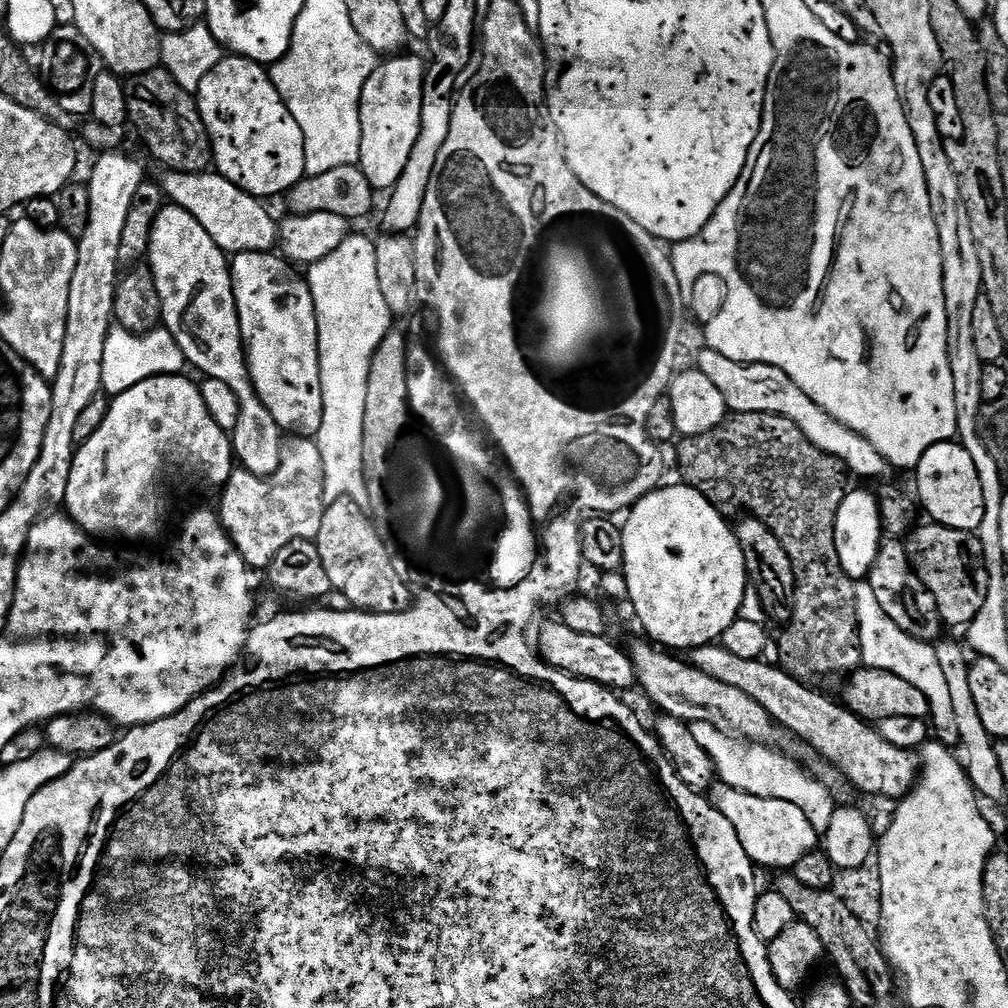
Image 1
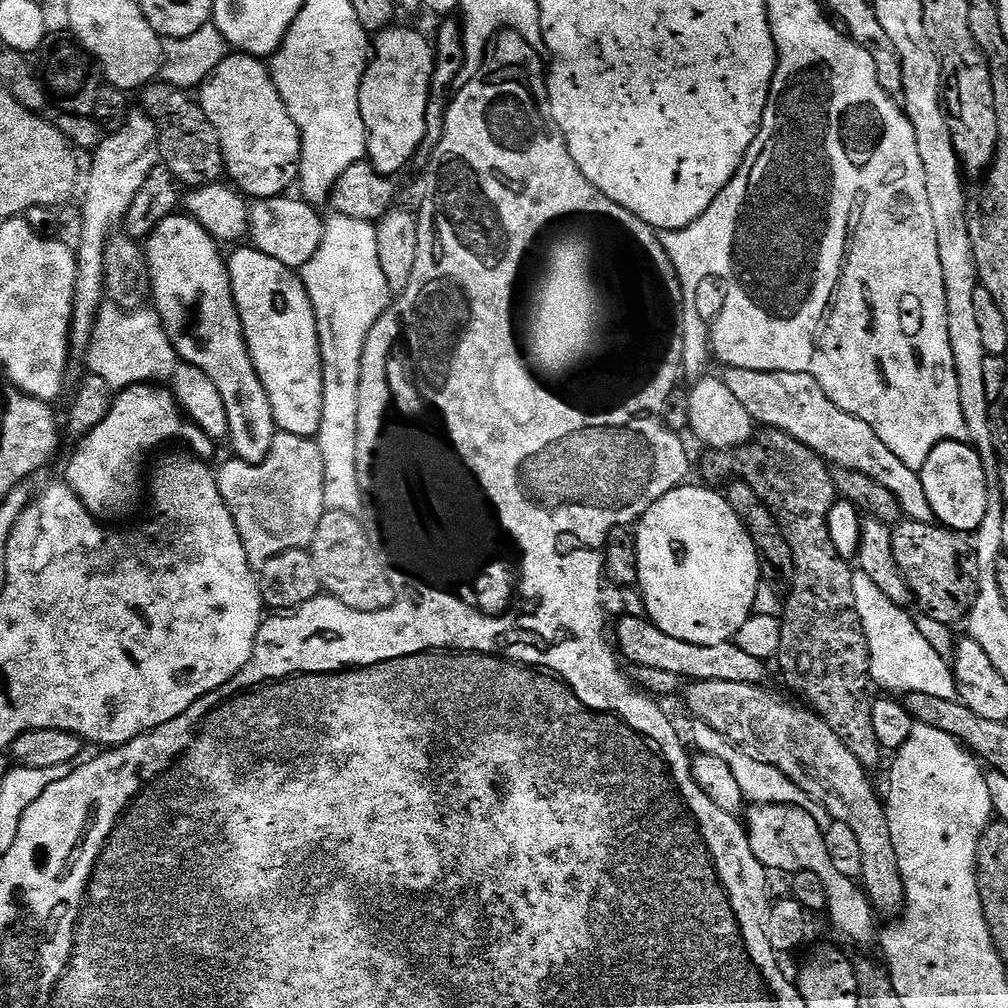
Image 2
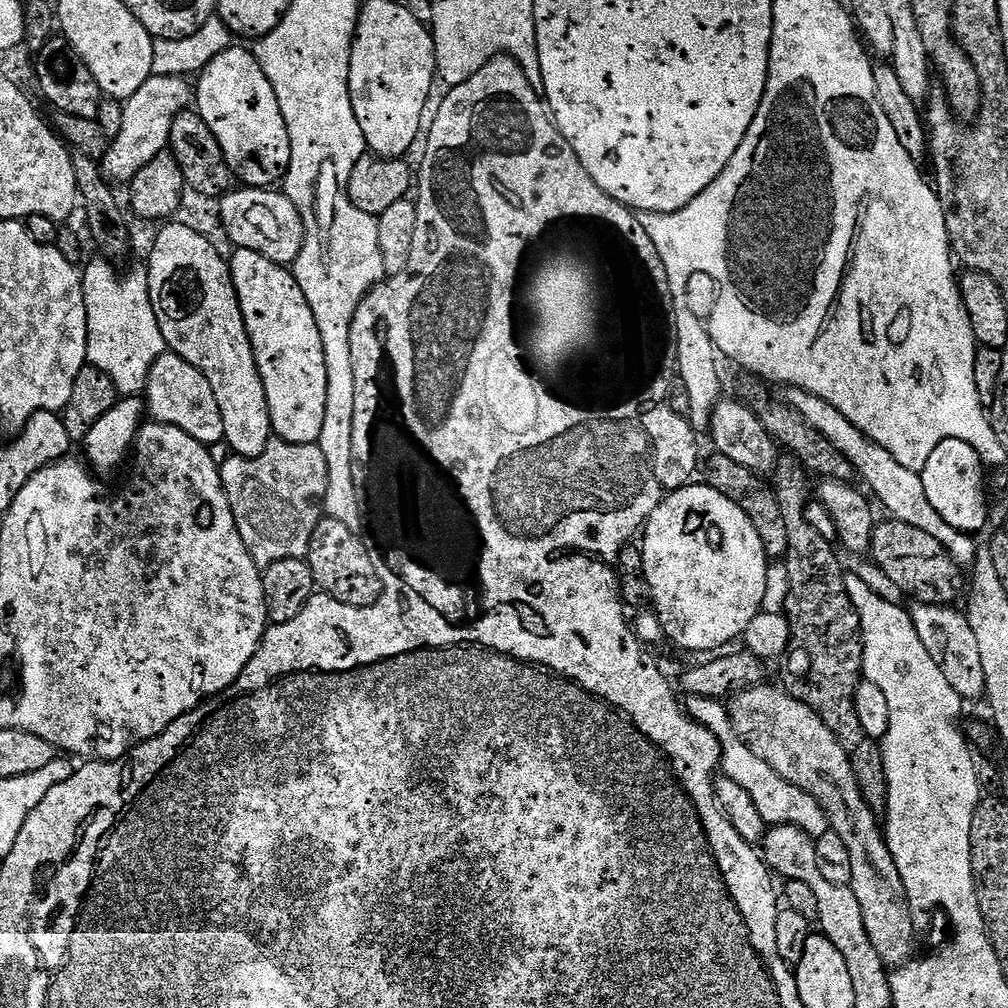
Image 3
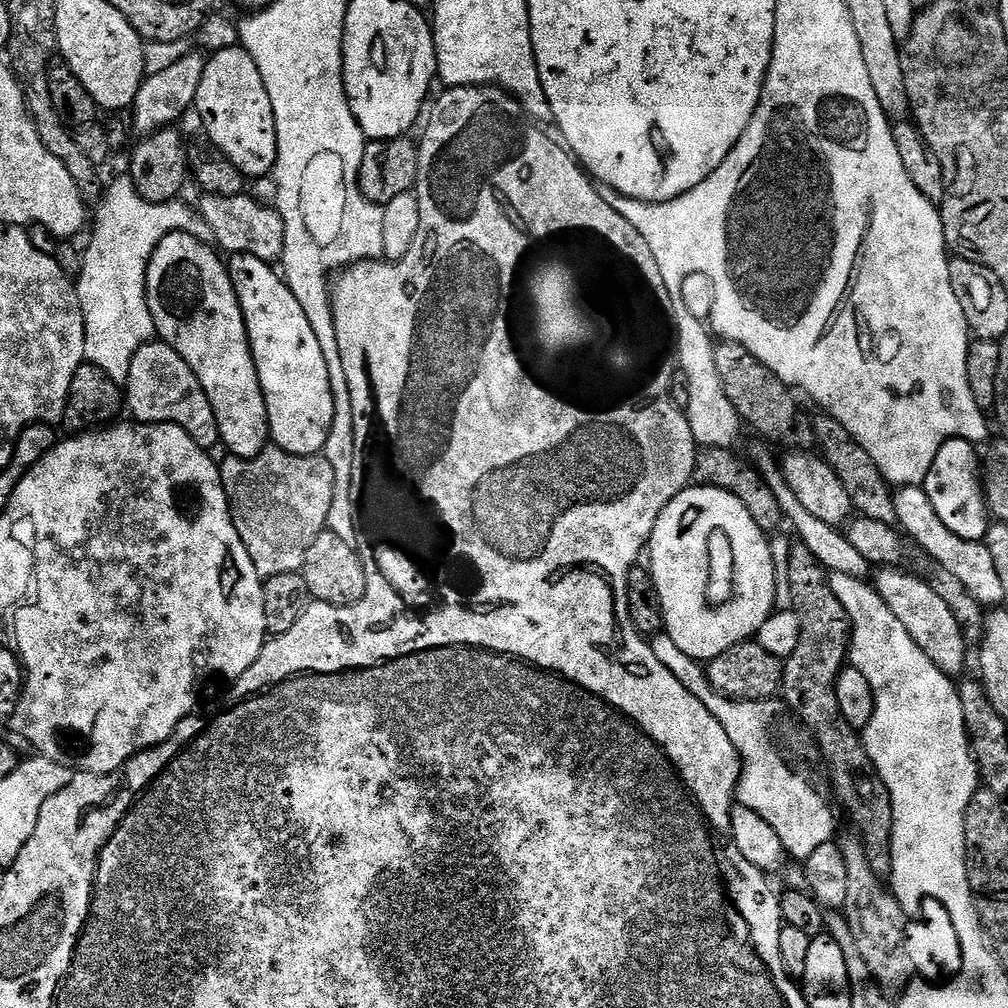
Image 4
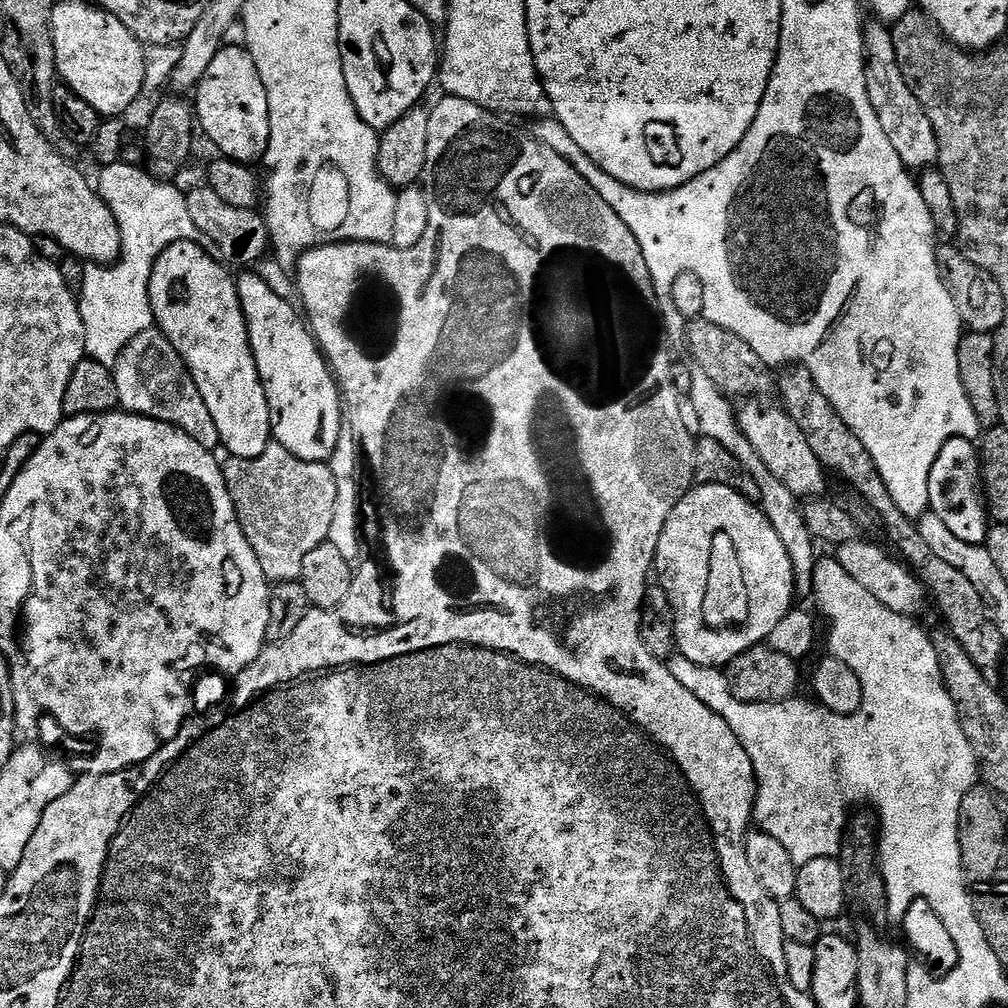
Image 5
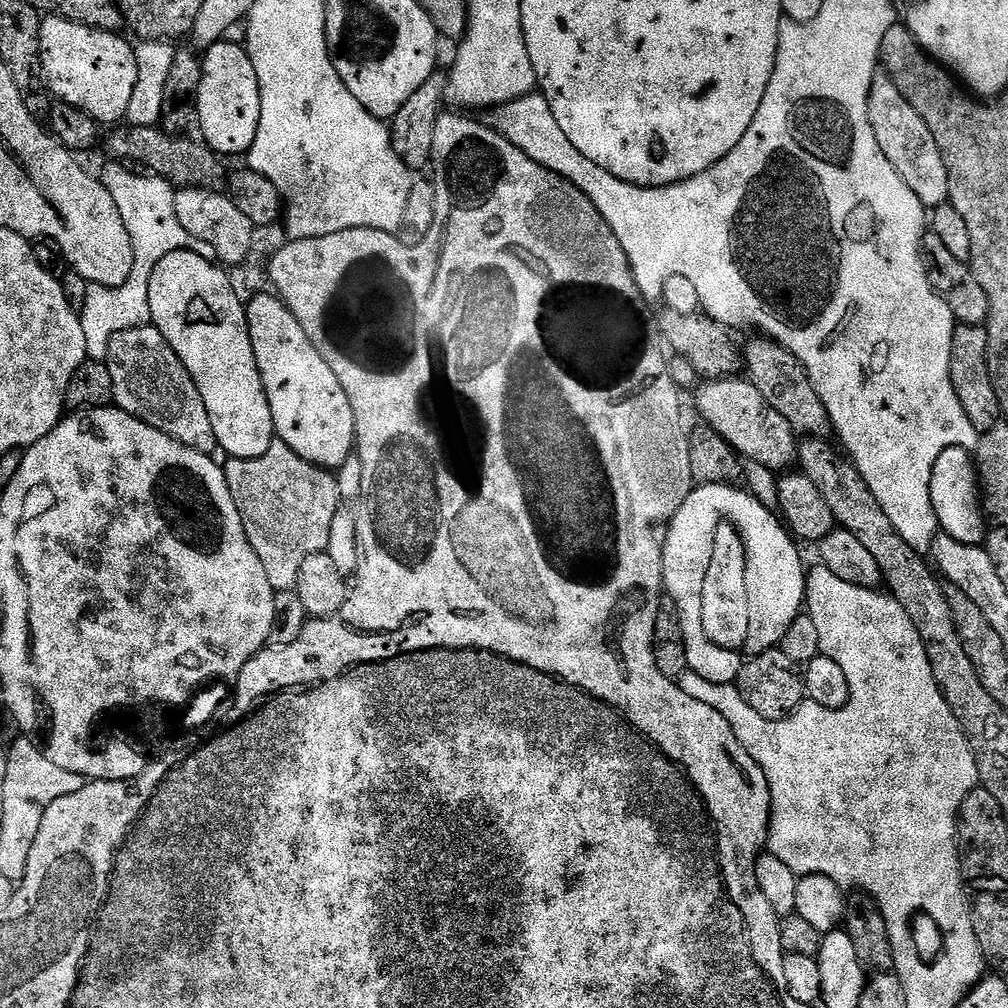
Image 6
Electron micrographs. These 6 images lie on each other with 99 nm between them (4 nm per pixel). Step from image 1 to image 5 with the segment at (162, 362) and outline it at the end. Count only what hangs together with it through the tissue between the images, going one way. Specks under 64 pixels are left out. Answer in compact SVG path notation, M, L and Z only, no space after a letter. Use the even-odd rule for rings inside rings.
M120 161L107 164L99 169L100 176L96 181L96 189L100 197L107 202L107 206L118 222L120 238L120 256L111 266L101 264L88 264L83 274L83 286L78 293L78 303L82 314L84 330L85 355L96 363L113 369L122 350L128 345L130 339L144 333L153 327L155 316L149 298L150 274L154 262L170 245L180 241L192 241L203 246L208 253L218 261L222 261L222 252L214 244L212 238L198 230L198 226L191 221L187 195L180 192L173 183L156 179L141 165L127 165Z

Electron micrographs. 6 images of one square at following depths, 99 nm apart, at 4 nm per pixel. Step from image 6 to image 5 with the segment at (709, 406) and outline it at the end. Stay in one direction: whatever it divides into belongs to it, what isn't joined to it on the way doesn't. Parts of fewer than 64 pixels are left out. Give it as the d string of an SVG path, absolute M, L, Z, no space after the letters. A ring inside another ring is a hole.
M748 402L744 409L740 408L738 417L742 434L750 440L763 464L798 498L820 498L828 488L829 473L818 462L814 450L810 450L810 442L806 442L806 434L798 430L798 426L788 417L783 407L764 409L760 402Z

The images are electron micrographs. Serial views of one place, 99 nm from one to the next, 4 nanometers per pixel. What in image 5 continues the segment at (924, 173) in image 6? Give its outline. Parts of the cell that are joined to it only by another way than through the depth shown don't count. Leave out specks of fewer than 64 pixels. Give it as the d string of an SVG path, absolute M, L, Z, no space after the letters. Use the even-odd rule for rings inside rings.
M869 23L864 30L864 73L866 74L866 94L874 114L878 114L878 123L882 126L890 146L898 150L905 168L909 170L928 170L938 161L938 138L934 138L934 126L922 110L922 102L914 98L902 70L898 70L898 54L894 54L894 38L891 27Z

